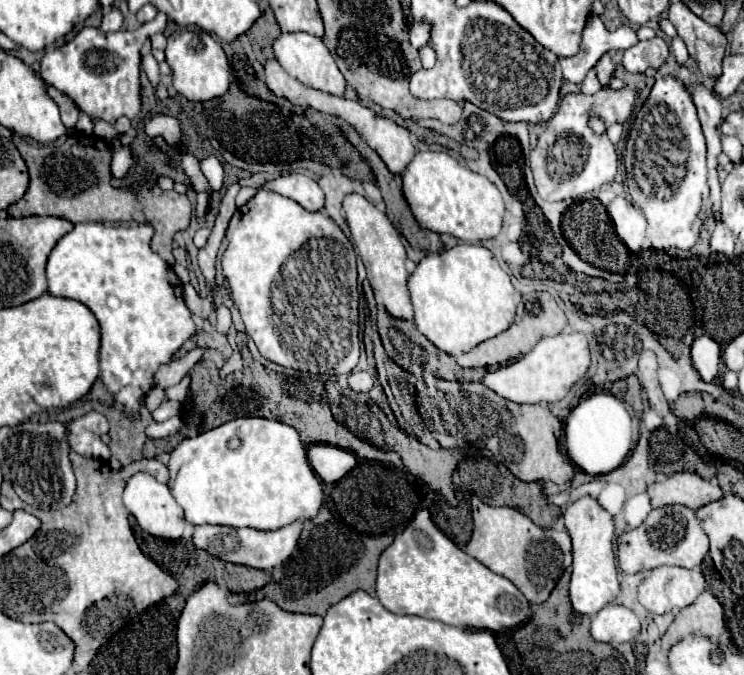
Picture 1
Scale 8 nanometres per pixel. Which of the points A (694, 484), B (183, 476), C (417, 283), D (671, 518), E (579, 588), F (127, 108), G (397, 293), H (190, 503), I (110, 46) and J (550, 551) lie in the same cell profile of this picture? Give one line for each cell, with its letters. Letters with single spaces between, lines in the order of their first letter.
A
B H
C
D
E
F I
G
J

